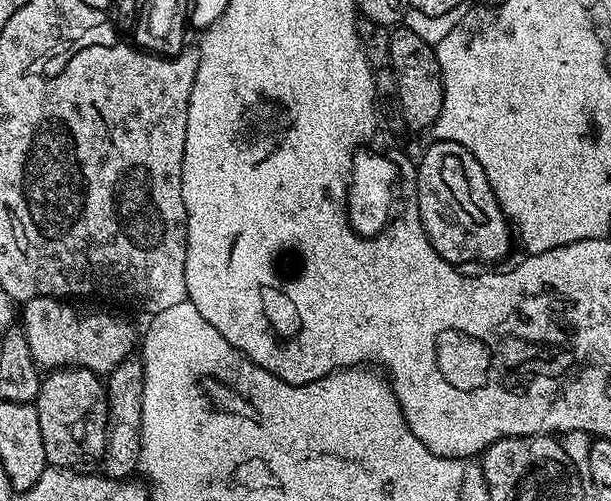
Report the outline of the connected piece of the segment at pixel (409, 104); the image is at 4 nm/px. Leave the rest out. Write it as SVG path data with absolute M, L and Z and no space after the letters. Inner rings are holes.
M399 25L390 31L389 70L394 73L396 107L403 124L414 131L422 131L425 127L426 130L433 128L440 117L444 101L444 85L437 50L430 47L428 41L416 37L412 29Z

